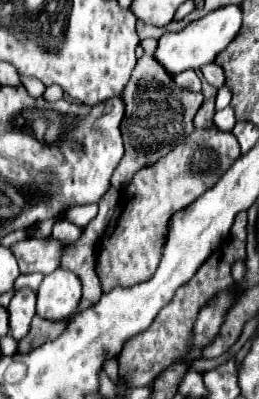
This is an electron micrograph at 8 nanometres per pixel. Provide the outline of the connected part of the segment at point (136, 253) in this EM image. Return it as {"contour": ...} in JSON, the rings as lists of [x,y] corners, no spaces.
{"contour":[[[212,126],[206,130],[194,130],[186,142],[170,150],[158,162],[138,170],[132,182],[124,188],[122,198],[118,200],[118,210],[114,210],[114,218],[102,236],[102,248],[96,254],[96,274],[104,294],[114,286],[134,286],[154,276],[158,258],[162,258],[162,242],[166,242],[172,214],[190,206],[194,198],[200,198],[210,186],[214,186],[236,158],[240,158],[236,136]]]}

